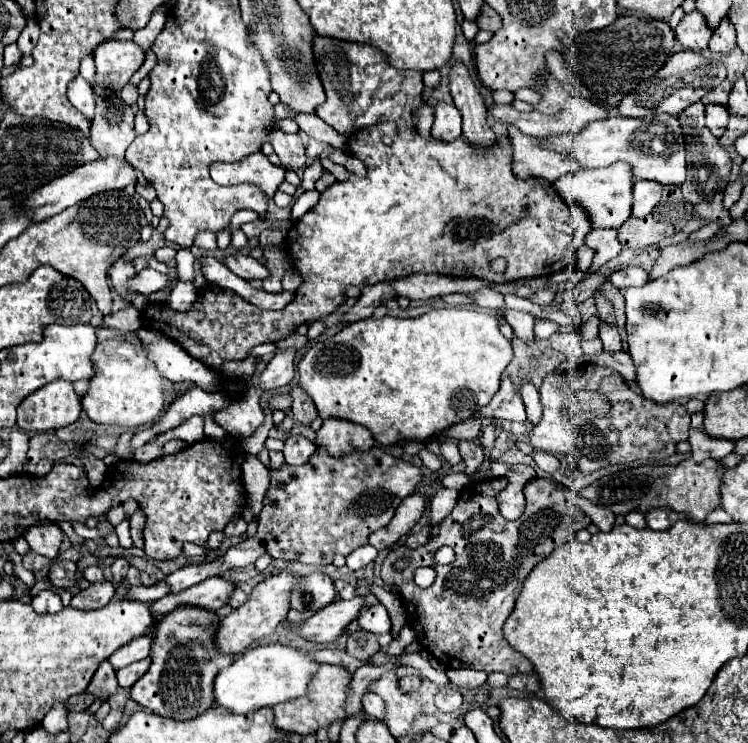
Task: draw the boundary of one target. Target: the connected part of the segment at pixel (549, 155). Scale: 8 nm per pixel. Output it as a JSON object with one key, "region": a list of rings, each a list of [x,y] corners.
{"region":[[[508,126],[508,136],[514,146],[514,174],[518,178],[546,178],[556,182],[568,172],[576,172],[580,164],[568,152],[556,152],[540,144],[540,138],[522,134],[516,126]]]}

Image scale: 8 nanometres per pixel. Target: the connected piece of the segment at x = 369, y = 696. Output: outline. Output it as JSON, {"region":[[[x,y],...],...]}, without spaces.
{"region":[[[366,692],[362,696],[362,706],[364,706],[364,712],[370,716],[370,718],[376,718],[376,720],[384,720],[386,718],[386,704],[380,696],[376,696],[374,692]]]}

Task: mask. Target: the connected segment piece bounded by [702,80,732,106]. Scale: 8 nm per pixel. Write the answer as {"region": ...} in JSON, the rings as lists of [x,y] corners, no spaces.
{"region":[[[724,80],[720,86],[716,86],[712,92],[708,92],[708,94],[702,98],[702,102],[704,102],[704,104],[722,104],[722,106],[726,106],[726,104],[728,104],[728,94],[730,94],[730,90],[732,90],[732,82],[730,82],[730,80]]]}

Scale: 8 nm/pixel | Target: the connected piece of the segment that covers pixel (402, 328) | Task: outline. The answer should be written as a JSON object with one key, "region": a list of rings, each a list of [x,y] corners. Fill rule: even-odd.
{"region":[[[448,306],[448,308],[430,310],[430,312],[426,312],[422,316],[416,316],[416,318],[384,316],[384,318],[378,318],[378,320],[376,318],[366,318],[366,320],[354,322],[354,324],[342,328],[338,334],[334,334],[332,340],[328,338],[328,340],[320,340],[318,344],[314,344],[304,354],[304,358],[300,360],[298,372],[300,372],[300,386],[312,396],[320,418],[334,416],[334,418],[344,418],[344,420],[362,424],[374,434],[376,442],[380,442],[380,444],[396,444],[396,442],[404,442],[404,440],[428,440],[428,438],[440,434],[442,430],[472,418],[498,392],[500,378],[502,378],[506,366],[510,364],[510,360],[512,360],[512,342],[502,336],[496,316],[486,314],[486,312],[478,312],[478,310],[472,310],[472,308],[464,308],[464,306]]]}

